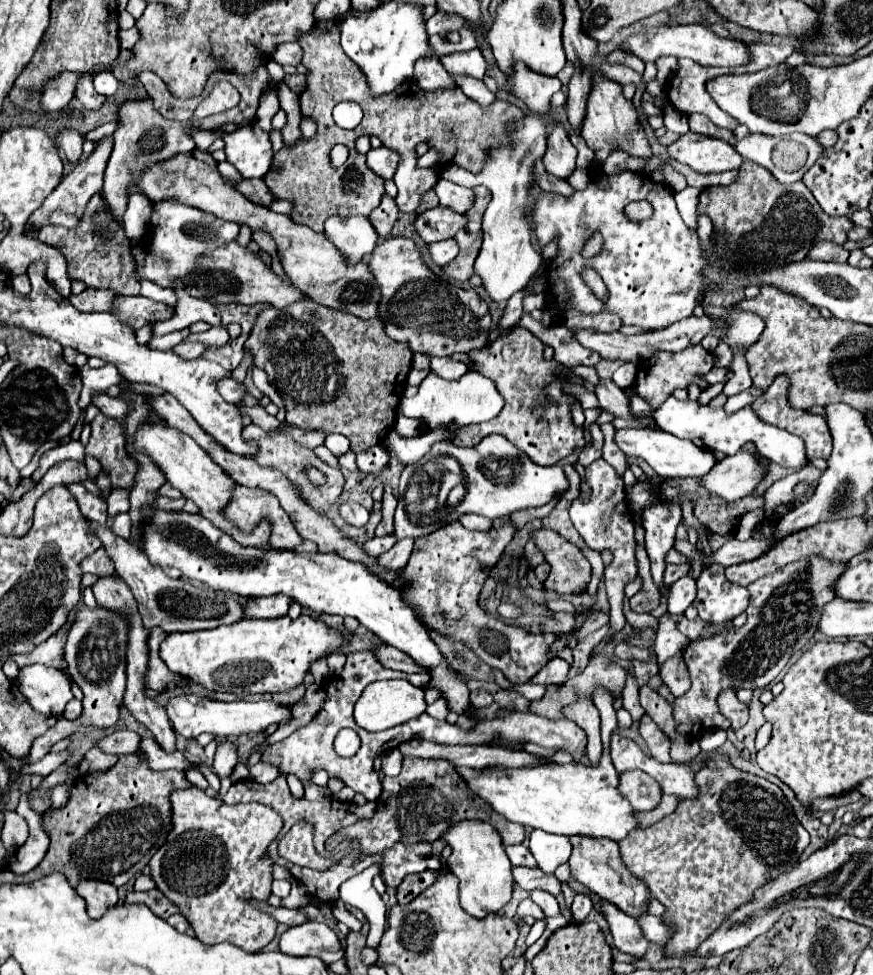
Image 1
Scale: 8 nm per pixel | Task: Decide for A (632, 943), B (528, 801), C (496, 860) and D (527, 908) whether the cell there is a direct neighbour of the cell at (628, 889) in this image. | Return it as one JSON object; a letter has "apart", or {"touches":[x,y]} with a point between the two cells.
{"A":{"touches":[618,907]},"B":{"touches":[594,836]},"C":"apart","D":"apart"}

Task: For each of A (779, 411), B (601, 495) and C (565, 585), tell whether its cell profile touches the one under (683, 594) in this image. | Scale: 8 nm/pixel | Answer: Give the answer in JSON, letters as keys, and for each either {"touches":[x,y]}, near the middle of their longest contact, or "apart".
{"A":"apart","B":"apart","C":"apart"}

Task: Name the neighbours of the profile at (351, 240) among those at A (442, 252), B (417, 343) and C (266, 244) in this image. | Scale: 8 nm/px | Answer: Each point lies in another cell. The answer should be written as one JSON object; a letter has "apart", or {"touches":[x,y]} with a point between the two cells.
{"A":"apart","B":{"touches":[373,249]},"C":"apart"}

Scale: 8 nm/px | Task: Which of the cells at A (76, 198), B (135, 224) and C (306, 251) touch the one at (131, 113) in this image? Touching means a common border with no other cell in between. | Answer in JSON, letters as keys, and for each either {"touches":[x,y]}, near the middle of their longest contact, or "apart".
{"A":{"touches":[106,163]},"B":{"touches":[126,206]},"C":{"touches":[161,161]}}

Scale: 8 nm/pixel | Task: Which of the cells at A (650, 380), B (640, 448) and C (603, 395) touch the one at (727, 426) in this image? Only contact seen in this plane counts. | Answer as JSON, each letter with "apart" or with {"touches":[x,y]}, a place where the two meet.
{"A":{"touches":[646,402]},"B":{"touches":[686,439]},"C":{"touches":[641,413]}}

